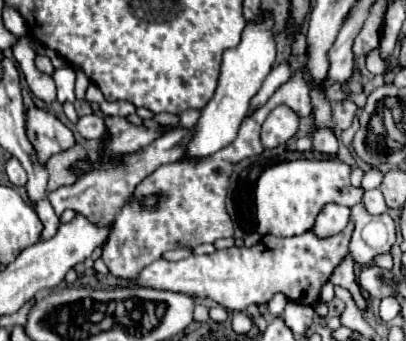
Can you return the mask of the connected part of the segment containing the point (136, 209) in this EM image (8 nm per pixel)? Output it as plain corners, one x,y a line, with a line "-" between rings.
304,66
292,72
292,76
270,96
270,100
242,122
238,136
232,144
204,158
200,164
184,164
184,162
162,164
136,186
136,192
134,192
136,196
162,194
162,200
154,208
142,208
138,204
124,206
122,212
118,214
112,234
108,238
108,244
102,250
102,260
106,262
106,266
116,278
136,280
136,276
144,266
152,264
172,248
192,248
204,242
214,242
218,238
232,238
234,226
224,206
228,178
236,162
264,152
260,142
260,126
270,114
270,110
280,104
288,104
300,116
310,116
312,108
310,108
308,82
304,78

